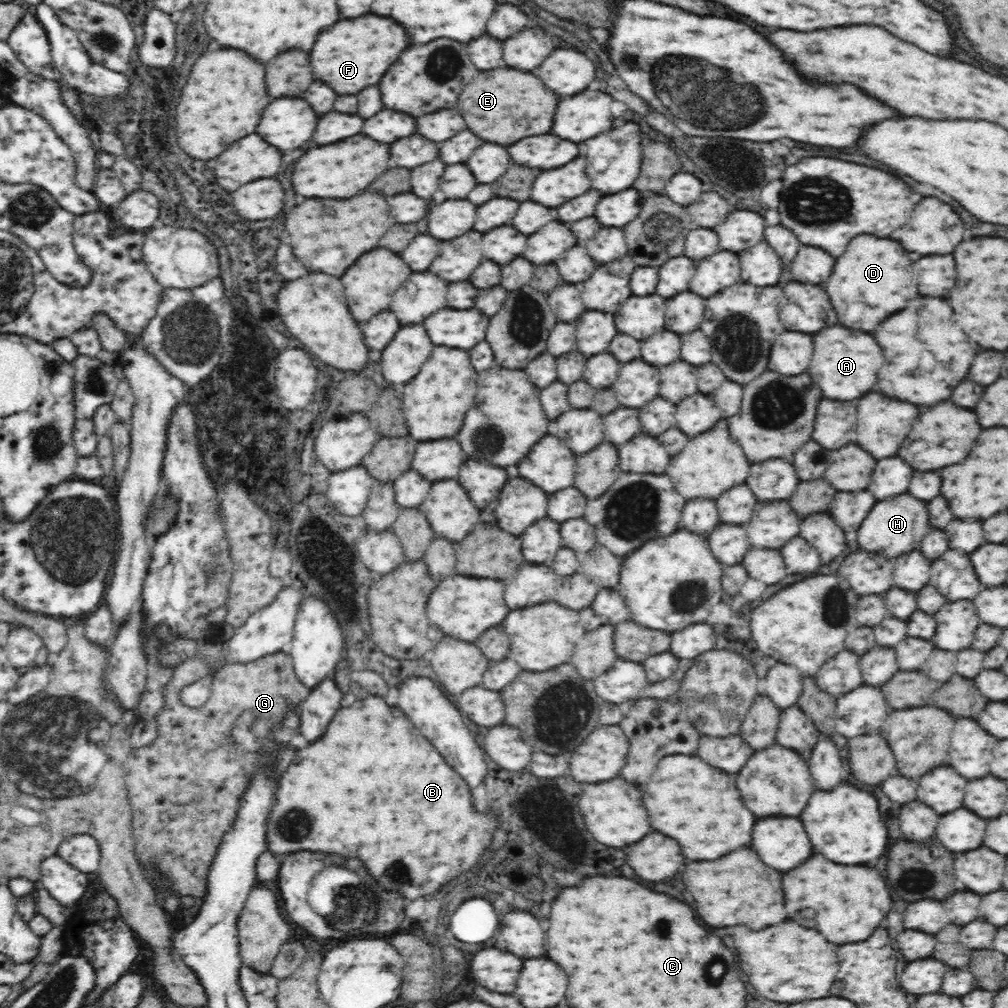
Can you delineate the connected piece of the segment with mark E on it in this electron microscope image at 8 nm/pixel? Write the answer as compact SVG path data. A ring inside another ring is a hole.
M496 68L482 72L462 90L458 110L476 136L486 142L510 146L522 138L550 132L556 104L558 96L548 90L544 82L534 74L518 72L512 68Z

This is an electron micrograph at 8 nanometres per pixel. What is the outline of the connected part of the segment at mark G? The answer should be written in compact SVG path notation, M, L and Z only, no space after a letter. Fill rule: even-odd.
M287 649L262 656L252 662L244 662L244 664L224 662L224 666L214 668L214 670L211 670L201 659L192 658L184 660L182 664L174 668L174 675L172 675L166 687L164 691L163 710L156 715L159 735L156 736L155 742L151 745L133 750L133 753L125 764L125 788L130 807L132 807L135 855L141 866L153 864L165 878L169 878L171 890L173 890L175 894L179 894L179 896L204 897L207 891L207 874L209 873L211 862L219 850L220 843L222 843L223 834L236 820L237 810L240 808L241 796L249 785L253 774L263 765L261 761L265 756L263 752L260 752L259 741L262 741L262 744L266 744L264 748L266 748L266 752L270 752L270 746L272 746L272 744L270 744L270 741L272 741L270 733L272 729L279 726L290 707L299 706L302 701L306 700L311 690L308 689L306 685L302 684L300 679L296 676L294 663L292 663L292 657L289 655ZM204 677L211 678L211 694L208 696L207 703L204 703L202 707L186 707L184 703L181 703L181 690L185 688L185 685L192 684L192 682L203 679Z

